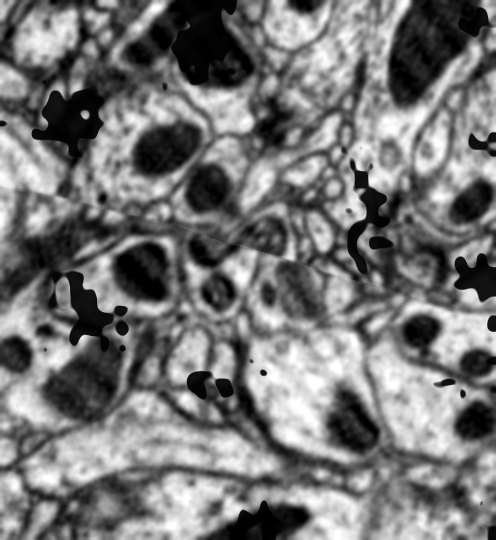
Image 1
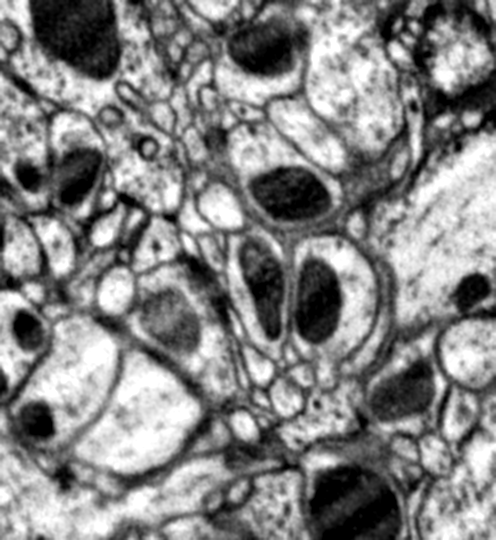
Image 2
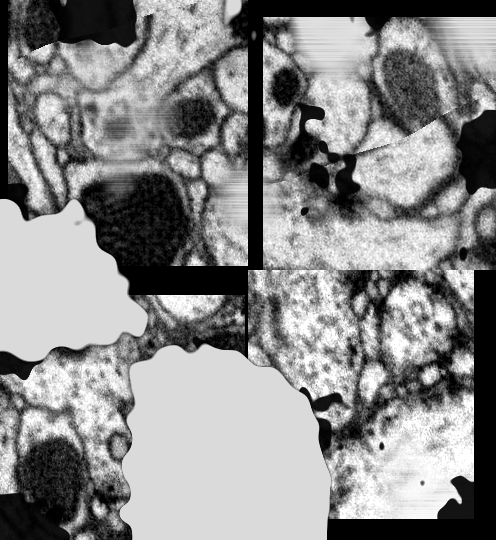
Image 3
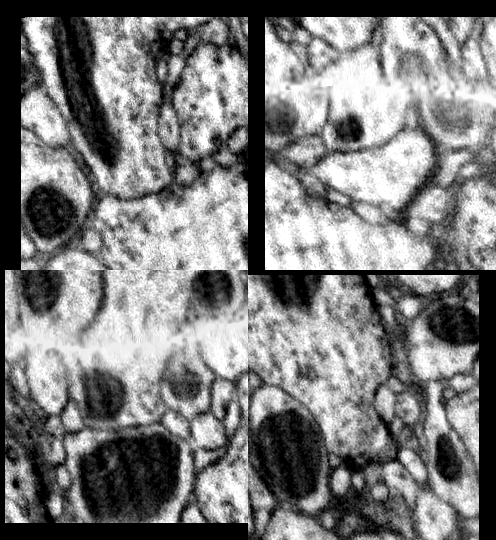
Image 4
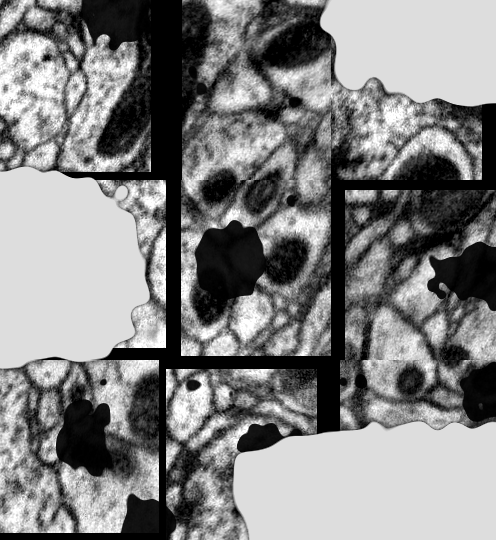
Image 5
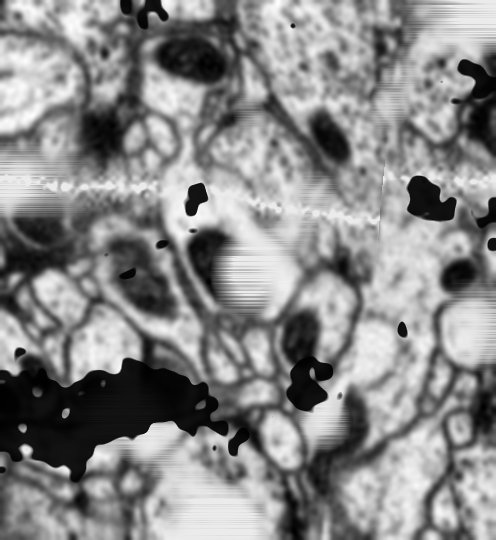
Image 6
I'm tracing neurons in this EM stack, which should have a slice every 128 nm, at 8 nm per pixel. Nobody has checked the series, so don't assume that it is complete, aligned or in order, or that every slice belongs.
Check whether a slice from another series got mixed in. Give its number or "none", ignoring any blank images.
none

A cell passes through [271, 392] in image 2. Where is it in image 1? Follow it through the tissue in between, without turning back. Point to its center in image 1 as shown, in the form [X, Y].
[186, 364]

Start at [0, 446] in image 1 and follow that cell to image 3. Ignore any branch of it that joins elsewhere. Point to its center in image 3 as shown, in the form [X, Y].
[217, 168]

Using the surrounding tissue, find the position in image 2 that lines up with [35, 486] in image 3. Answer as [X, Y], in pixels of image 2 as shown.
[58, 184]

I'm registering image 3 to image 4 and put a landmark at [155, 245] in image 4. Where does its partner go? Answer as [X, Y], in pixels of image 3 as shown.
[355, 483]

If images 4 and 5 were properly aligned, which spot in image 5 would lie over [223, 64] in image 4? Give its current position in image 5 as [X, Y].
[19, 49]

